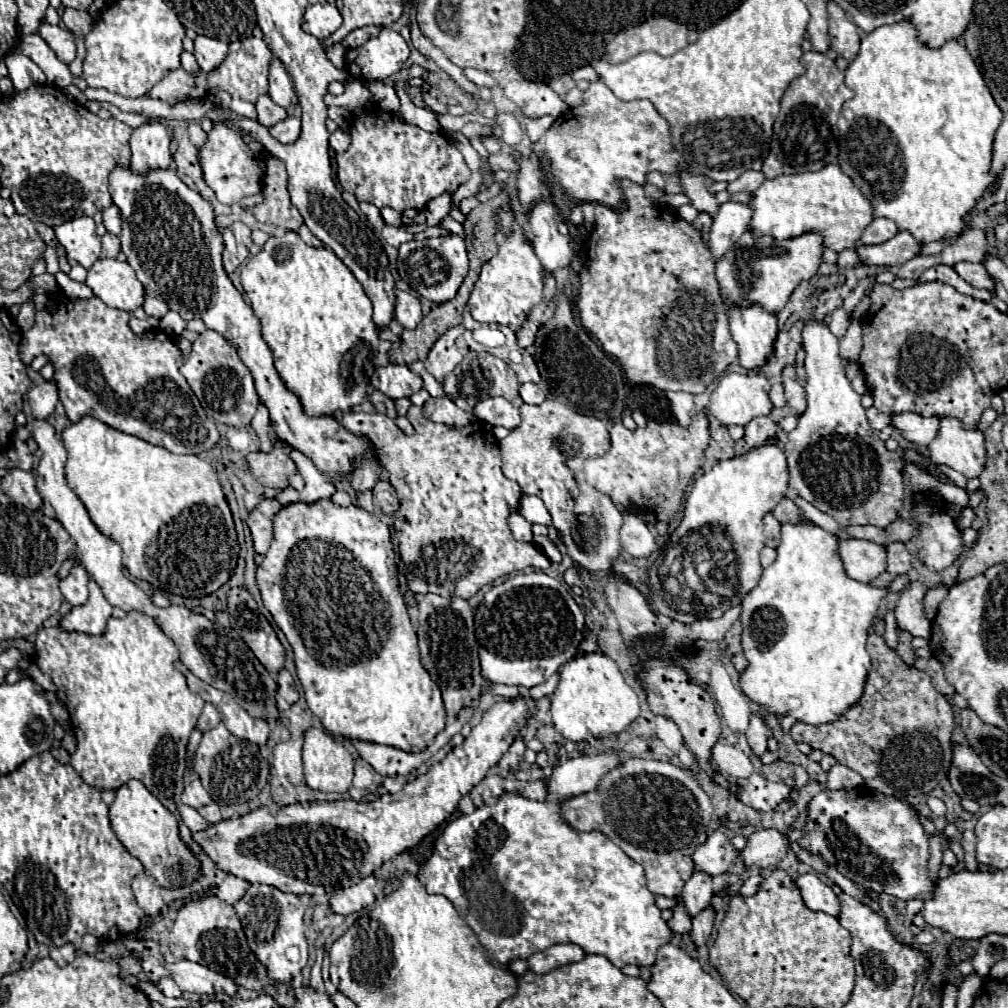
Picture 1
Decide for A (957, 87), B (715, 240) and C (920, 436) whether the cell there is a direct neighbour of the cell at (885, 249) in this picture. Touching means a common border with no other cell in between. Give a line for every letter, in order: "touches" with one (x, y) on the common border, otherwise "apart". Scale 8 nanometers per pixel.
A: touches (911, 236)
B: apart
C: apart

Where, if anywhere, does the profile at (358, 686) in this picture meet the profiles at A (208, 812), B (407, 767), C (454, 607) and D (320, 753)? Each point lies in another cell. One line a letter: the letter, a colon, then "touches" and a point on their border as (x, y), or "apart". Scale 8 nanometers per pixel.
A: apart
B: touches (398, 748)
C: touches (428, 672)
D: touches (329, 733)

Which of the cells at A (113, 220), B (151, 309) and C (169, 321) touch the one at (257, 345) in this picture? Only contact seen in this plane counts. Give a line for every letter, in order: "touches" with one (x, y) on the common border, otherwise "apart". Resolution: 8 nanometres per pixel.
A: touches (120, 217)
B: touches (161, 298)
C: touches (178, 314)

